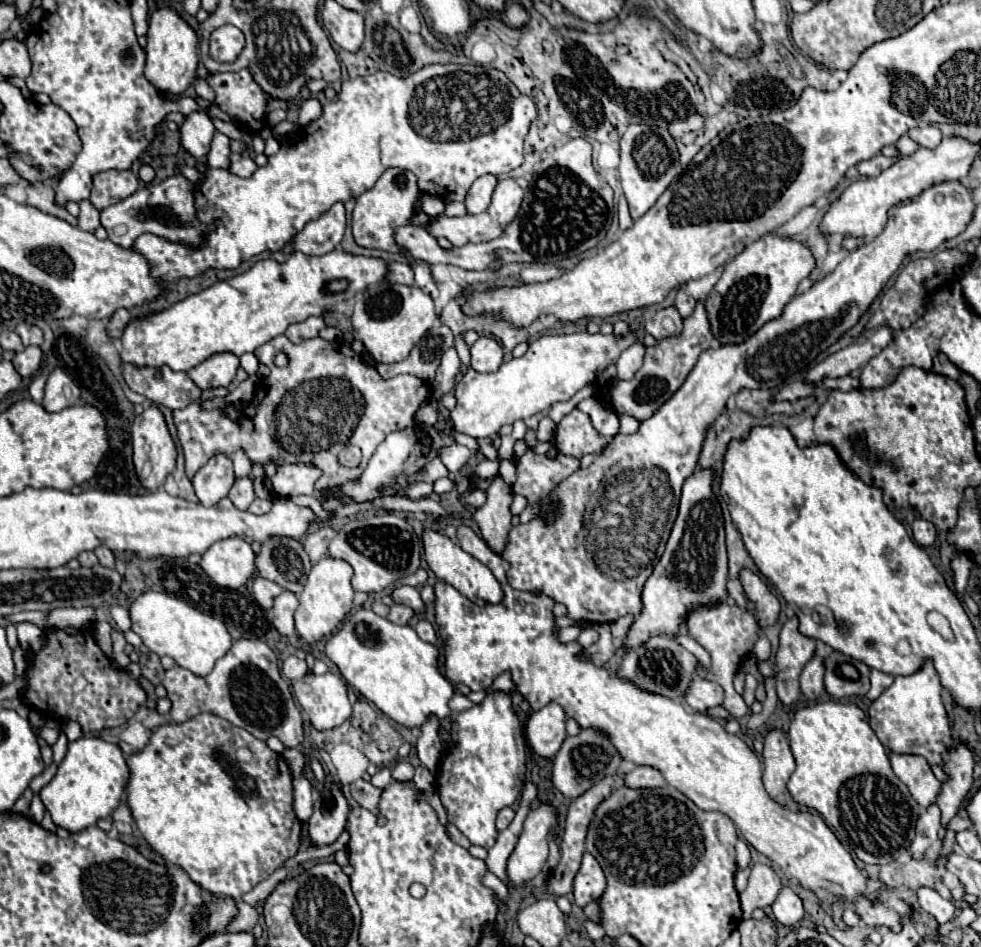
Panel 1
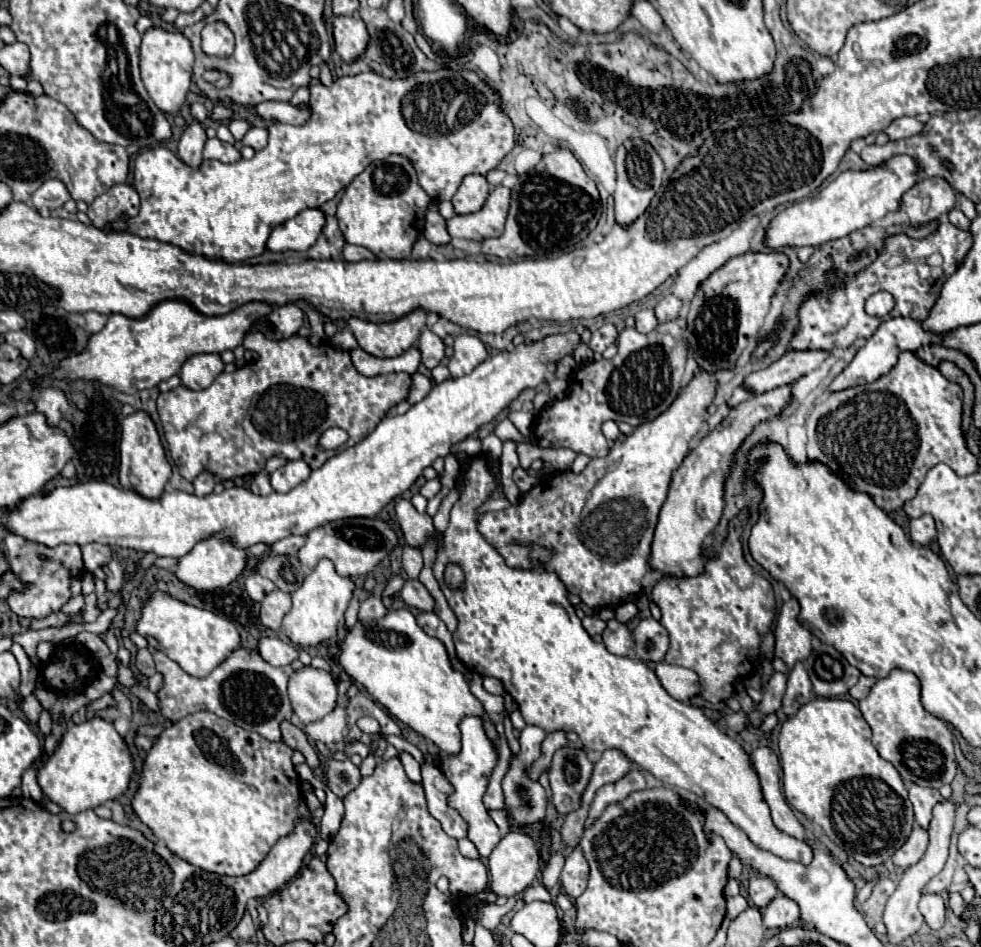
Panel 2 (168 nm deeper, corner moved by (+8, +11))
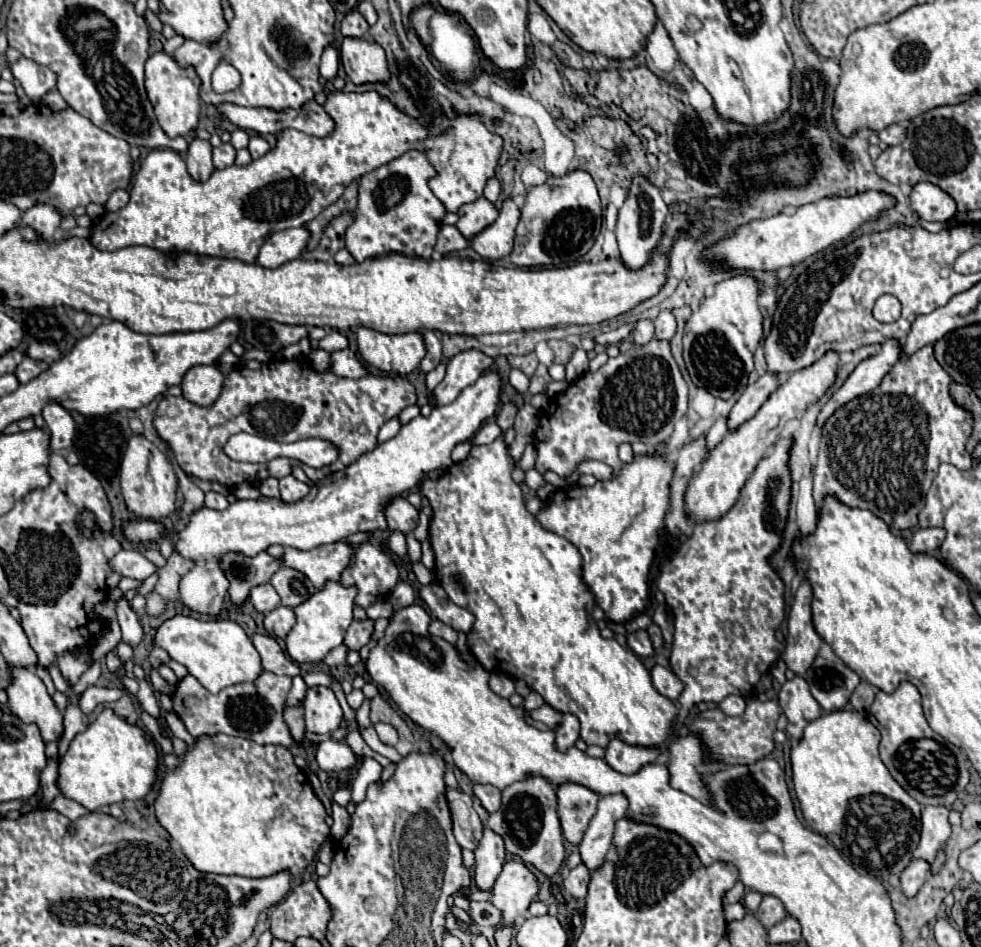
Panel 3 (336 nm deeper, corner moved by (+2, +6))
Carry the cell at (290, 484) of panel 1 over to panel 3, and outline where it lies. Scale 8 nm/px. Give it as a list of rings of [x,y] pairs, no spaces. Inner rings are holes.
[[[285,476],[279,480],[279,490],[281,490],[281,500],[283,502],[299,502],[309,494],[309,486],[295,480],[293,476]]]

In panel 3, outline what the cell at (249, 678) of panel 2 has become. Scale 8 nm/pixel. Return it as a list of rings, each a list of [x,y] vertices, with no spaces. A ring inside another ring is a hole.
[[[263,672],[261,678],[257,678],[257,682],[229,686],[215,696],[215,694],[209,694],[199,684],[197,678],[185,676],[177,684],[177,690],[173,692],[173,710],[183,720],[189,734],[193,734],[195,738],[229,734],[229,736],[253,740],[257,744],[279,744],[287,748],[293,742],[289,728],[283,722],[285,698],[289,690],[291,690],[289,676],[277,676],[277,674]]]

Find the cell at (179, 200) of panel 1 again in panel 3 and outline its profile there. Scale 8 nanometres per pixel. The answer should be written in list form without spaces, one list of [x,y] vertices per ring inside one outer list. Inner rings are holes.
[[[115,190],[113,194],[111,194],[111,198],[107,200],[107,204],[105,204],[105,210],[109,210],[109,212],[117,212],[121,206],[125,206],[129,202],[129,192],[127,190]]]

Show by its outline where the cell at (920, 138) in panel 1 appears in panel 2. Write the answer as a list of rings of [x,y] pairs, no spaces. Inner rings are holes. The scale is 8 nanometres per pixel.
[[[899,117],[895,119],[885,133],[889,135],[889,139],[905,139],[905,137],[913,137],[913,135],[923,135],[923,127],[925,123],[919,121],[917,117]]]

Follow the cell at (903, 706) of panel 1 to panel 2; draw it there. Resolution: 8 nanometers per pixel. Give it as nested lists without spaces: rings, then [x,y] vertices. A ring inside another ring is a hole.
[[[893,669],[885,679],[879,679],[869,695],[859,701],[859,709],[873,729],[871,743],[879,755],[895,765],[905,785],[919,783],[939,789],[951,783],[957,771],[953,735],[943,719],[931,715],[921,703],[921,681],[915,673]]]

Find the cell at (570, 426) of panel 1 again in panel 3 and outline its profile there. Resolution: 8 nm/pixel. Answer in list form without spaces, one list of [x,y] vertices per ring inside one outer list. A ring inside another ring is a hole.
[[[621,342],[621,354],[617,358],[609,358],[597,372],[587,372],[579,380],[571,382],[569,388],[559,394],[551,408],[543,412],[539,428],[535,432],[535,448],[537,448],[537,472],[555,472],[561,478],[571,476],[577,466],[585,460],[599,460],[609,464],[615,470],[621,470],[621,460],[617,456],[617,448],[623,442],[645,442],[651,446],[659,446],[669,440],[673,426],[687,412],[687,384],[671,356],[669,342],[649,342],[645,346],[637,346],[631,342]]]

